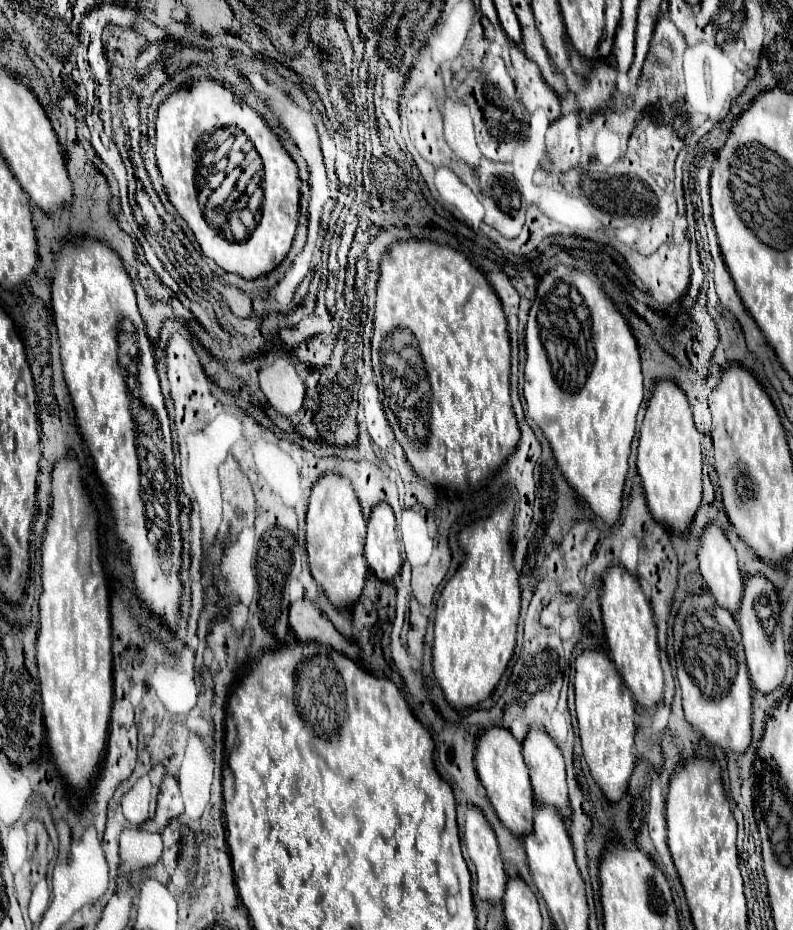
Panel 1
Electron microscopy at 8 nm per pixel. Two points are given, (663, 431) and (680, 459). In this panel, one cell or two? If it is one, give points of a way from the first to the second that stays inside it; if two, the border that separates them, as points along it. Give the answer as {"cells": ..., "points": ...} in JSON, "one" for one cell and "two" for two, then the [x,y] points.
{"cells":"one","points":[[673,445]]}

